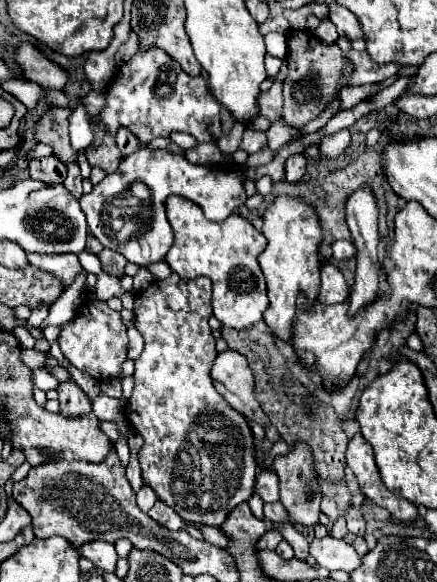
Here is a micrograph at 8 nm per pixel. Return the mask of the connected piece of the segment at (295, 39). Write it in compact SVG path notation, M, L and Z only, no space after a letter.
M307 28L291 30L287 34L287 46L289 46L289 54L287 54L289 76L283 86L283 98L285 98L283 120L293 128L301 128L309 120L319 116L329 104L329 100L335 98L335 86L339 86L341 82L345 84L349 82L353 64L341 56L341 50L337 44L327 46L319 42L319 38Z

